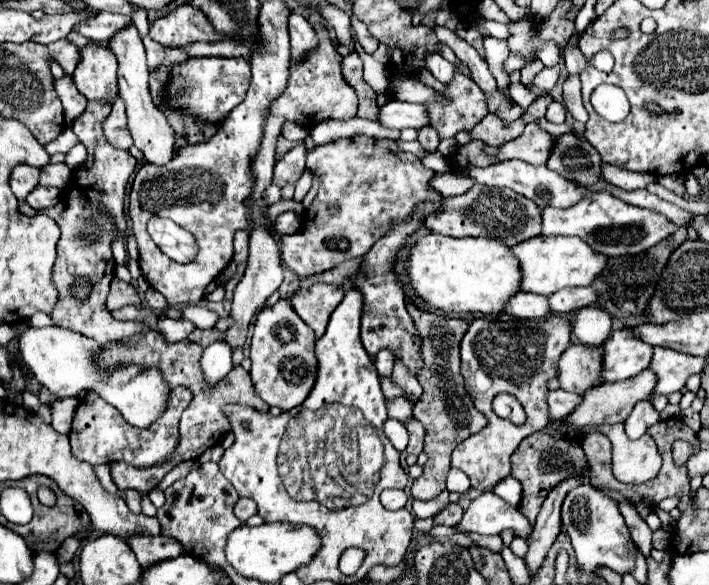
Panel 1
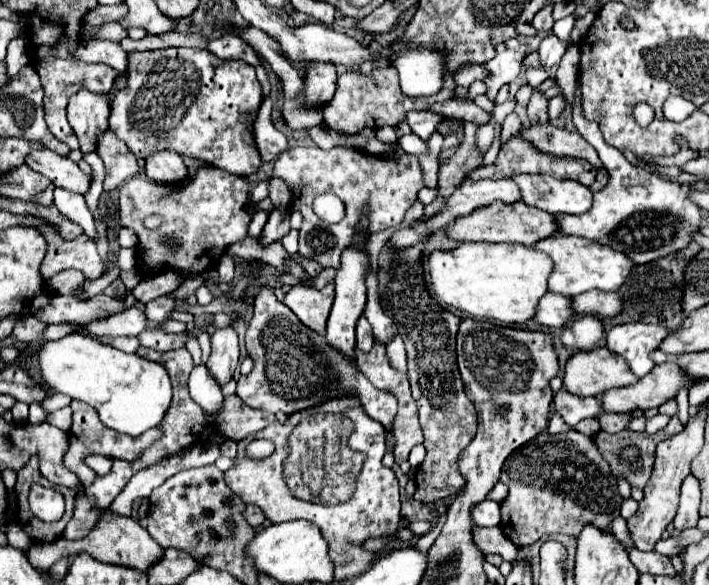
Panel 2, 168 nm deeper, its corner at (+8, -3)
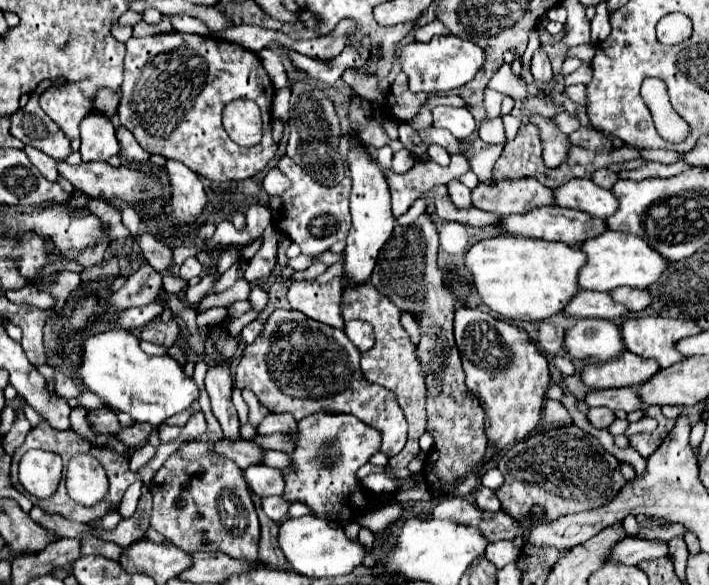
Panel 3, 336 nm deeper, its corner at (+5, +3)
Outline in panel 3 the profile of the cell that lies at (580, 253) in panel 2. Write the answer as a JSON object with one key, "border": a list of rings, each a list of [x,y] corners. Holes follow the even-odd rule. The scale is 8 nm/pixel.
{"border":[[[606,231],[600,237],[588,239],[580,245],[584,253],[588,255],[588,261],[584,269],[580,271],[580,287],[588,291],[612,291],[616,287],[638,287],[646,289],[652,283],[660,279],[660,275],[668,269],[670,261],[662,257],[658,251],[654,251],[642,237],[636,237],[632,233],[620,233],[620,231]]]}

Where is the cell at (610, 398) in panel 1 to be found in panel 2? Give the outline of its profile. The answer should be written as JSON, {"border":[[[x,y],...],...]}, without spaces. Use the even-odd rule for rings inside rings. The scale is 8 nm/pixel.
{"border":[[[661,363],[661,365],[655,365],[637,383],[627,385],[627,387],[617,387],[617,389],[611,389],[611,391],[605,391],[599,401],[601,401],[601,409],[607,411],[607,413],[627,413],[627,411],[633,413],[637,409],[647,411],[651,407],[659,407],[667,399],[673,399],[681,387],[691,387],[691,379],[685,379],[681,375],[681,369],[675,363]]]}

